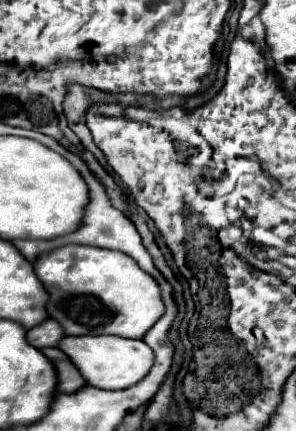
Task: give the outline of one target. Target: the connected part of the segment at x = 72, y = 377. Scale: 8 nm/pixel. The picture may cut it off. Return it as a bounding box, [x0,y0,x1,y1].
[42,348,84,392]

